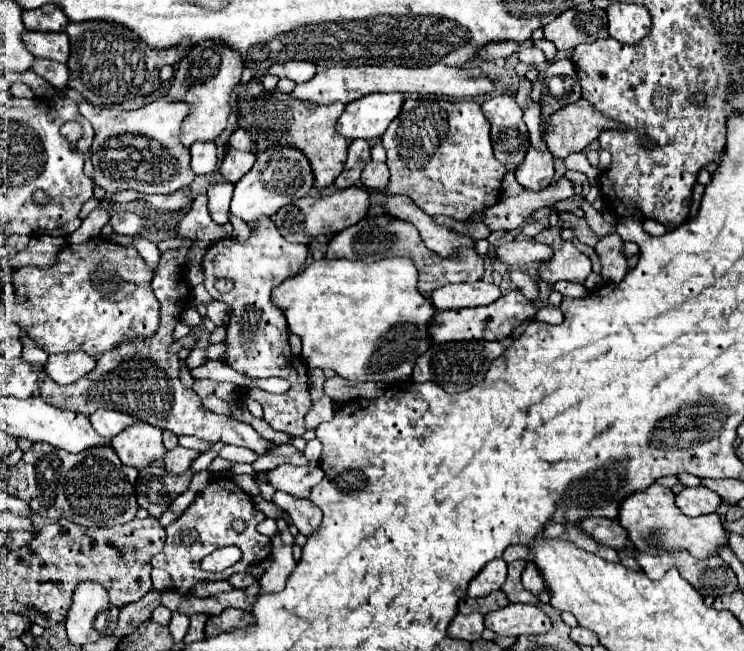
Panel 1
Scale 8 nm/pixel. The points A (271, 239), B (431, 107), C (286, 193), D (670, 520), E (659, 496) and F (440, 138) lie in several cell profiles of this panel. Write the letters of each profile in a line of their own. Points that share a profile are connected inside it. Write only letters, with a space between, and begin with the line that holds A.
A
B F
C
D E

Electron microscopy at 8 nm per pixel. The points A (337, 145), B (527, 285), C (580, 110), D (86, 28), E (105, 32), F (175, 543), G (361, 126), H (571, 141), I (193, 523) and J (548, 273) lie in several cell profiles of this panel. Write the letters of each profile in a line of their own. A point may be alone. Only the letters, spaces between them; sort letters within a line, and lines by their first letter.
A
B
C H
D E
F I
G
J

